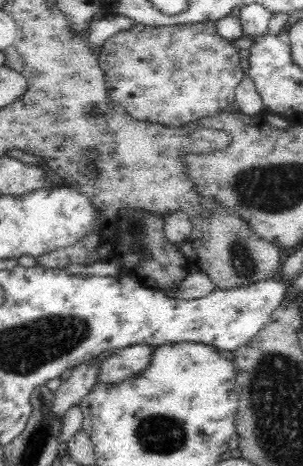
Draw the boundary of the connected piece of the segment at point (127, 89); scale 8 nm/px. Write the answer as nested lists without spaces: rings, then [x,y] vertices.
[[[216,21],[170,27],[138,24],[131,30],[117,32],[110,37],[99,53],[110,99],[133,119],[160,127],[181,127],[199,122],[233,105],[235,86],[241,82],[244,72],[239,63],[239,49],[217,32]]]

